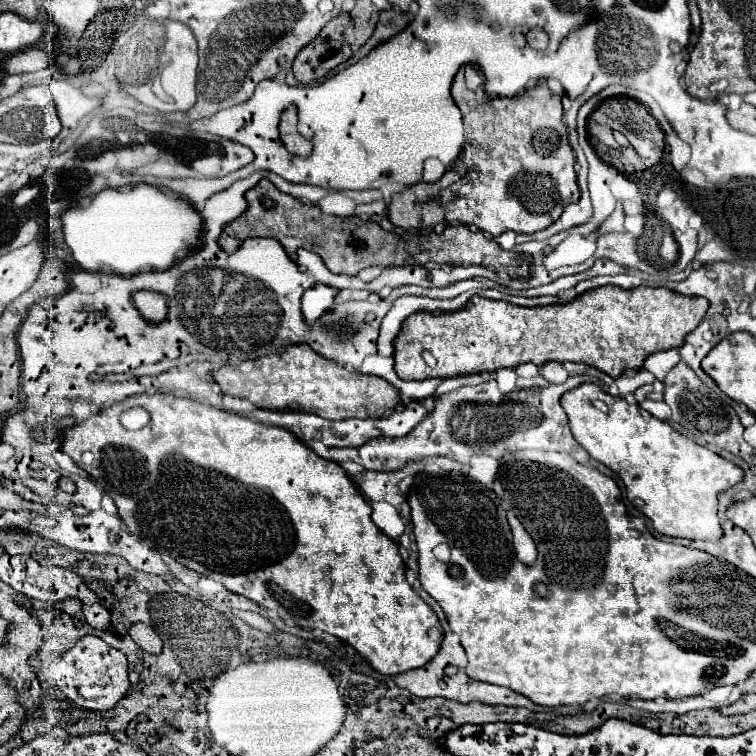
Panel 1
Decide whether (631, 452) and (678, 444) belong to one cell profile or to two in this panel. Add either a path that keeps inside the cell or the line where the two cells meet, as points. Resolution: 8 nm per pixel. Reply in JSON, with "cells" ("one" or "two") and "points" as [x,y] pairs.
{"cells":"one","points":[[659,456],[670,450],[682,448]]}

